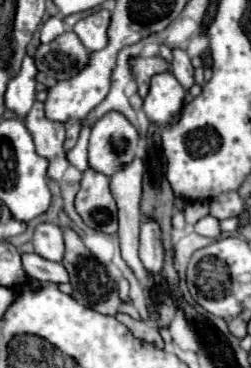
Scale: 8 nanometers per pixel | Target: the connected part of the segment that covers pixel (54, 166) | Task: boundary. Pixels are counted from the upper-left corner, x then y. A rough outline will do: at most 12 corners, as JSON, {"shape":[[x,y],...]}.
{"shape":[[35,101],[25,117],[37,153],[49,159],[49,177],[59,181],[69,167],[65,125],[45,117]]}

